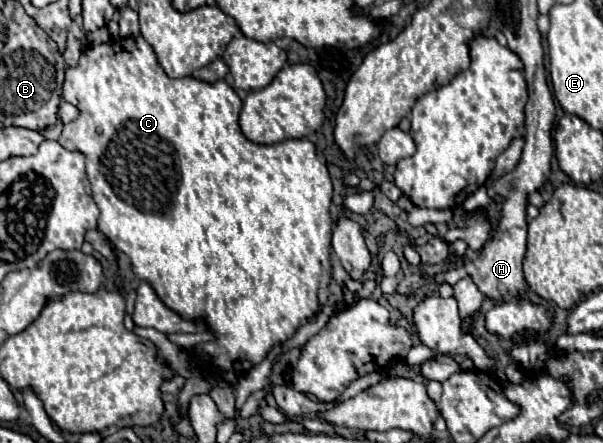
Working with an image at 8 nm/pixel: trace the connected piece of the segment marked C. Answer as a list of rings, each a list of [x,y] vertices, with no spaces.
[[[124,38],[118,42],[104,42],[98,46],[88,46],[80,62],[76,66],[66,68],[64,78],[64,100],[80,108],[80,116],[64,126],[64,134],[60,134],[58,142],[68,148],[82,152],[86,158],[86,176],[92,186],[92,198],[100,208],[98,216],[98,230],[110,240],[116,250],[122,250],[130,262],[132,270],[140,280],[152,284],[158,298],[178,312],[182,318],[188,320],[204,320],[206,326],[216,334],[214,344],[198,344],[198,350],[204,350],[210,356],[212,368],[220,370],[234,370],[238,374],[248,372],[256,366],[272,344],[286,342],[294,336],[300,324],[314,318],[320,308],[326,304],[328,286],[330,286],[330,232],[332,232],[332,216],[330,216],[330,202],[332,202],[332,182],[328,170],[316,160],[316,148],[306,138],[298,140],[284,140],[278,144],[256,144],[248,140],[240,126],[240,110],[242,100],[234,92],[234,88],[226,80],[204,82],[194,76],[184,78],[170,78],[160,68],[152,46],[144,38]]]

